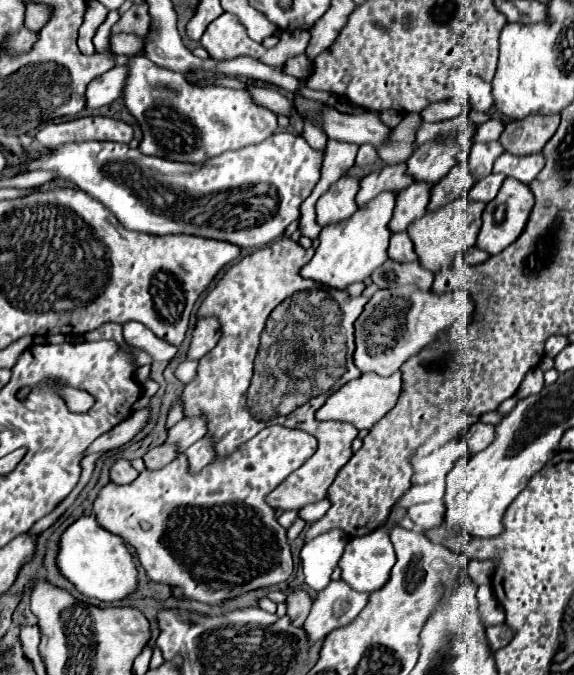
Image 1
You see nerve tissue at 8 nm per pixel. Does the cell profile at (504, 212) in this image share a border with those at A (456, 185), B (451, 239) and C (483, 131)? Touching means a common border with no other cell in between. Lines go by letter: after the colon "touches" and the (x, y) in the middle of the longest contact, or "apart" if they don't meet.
A: apart
B: touches (481, 224)
C: apart

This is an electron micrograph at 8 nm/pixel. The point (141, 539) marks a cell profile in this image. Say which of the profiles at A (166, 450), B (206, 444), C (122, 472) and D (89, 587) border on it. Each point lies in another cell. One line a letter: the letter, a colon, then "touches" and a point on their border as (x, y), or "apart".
A: touches (165, 465)
B: touches (200, 468)
C: touches (125, 484)
D: touches (107, 529)

